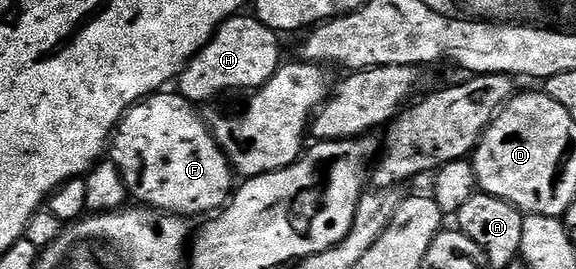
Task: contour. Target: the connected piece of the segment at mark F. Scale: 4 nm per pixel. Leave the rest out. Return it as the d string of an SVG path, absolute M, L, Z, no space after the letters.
M155 93L137 103L118 122L108 148L108 159L120 169L124 185L139 204L165 211L167 215L206 215L217 213L230 202L235 190L236 172L230 166L222 147L214 139L207 120L198 116L199 108L184 96L171 93Z

